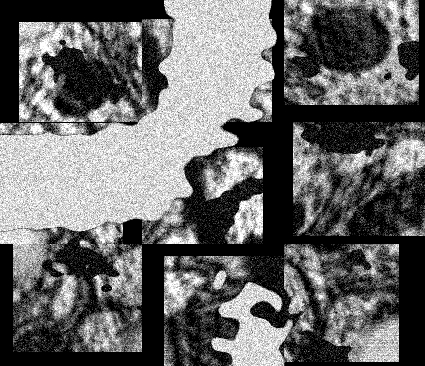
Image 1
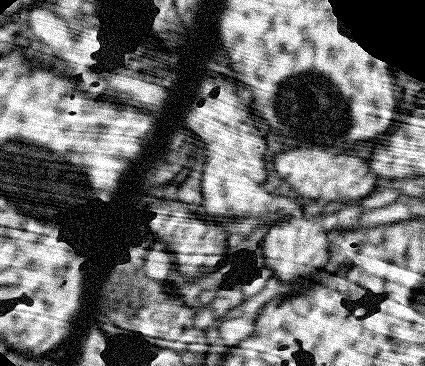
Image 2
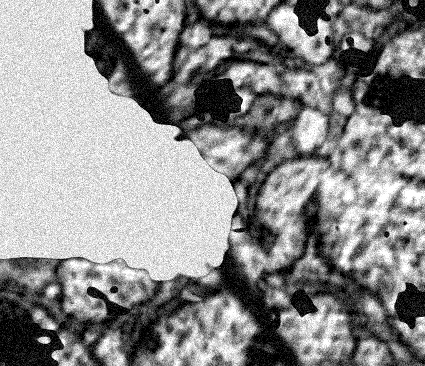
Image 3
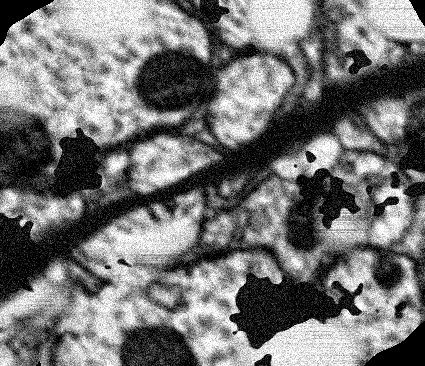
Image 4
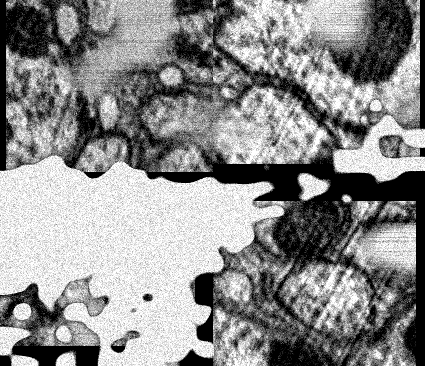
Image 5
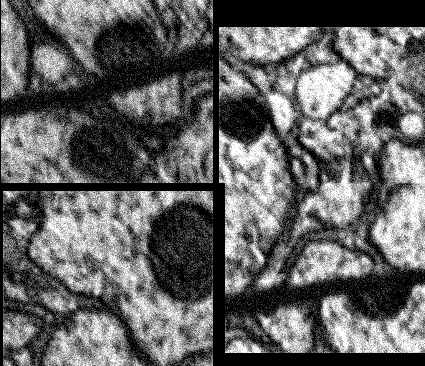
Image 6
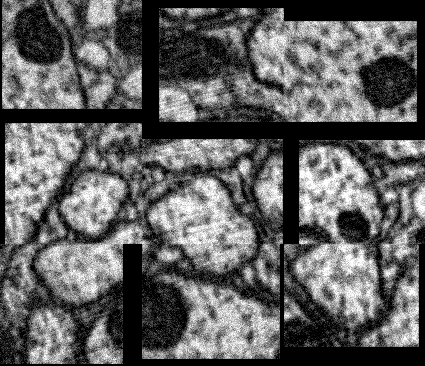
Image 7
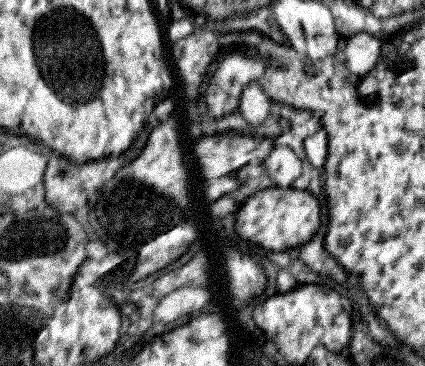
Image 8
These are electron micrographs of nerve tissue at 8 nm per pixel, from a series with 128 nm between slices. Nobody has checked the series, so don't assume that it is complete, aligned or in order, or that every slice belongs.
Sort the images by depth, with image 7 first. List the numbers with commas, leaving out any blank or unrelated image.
7, 4, 1, 2, 6, 5, 3, 8

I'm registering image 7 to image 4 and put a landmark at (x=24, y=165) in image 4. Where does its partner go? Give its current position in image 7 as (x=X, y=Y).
(x=315, y=330)

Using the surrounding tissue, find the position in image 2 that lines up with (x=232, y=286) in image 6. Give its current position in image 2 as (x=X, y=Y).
(x=366, y=242)

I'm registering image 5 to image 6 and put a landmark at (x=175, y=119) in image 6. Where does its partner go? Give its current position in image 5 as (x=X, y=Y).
(x=365, y=330)

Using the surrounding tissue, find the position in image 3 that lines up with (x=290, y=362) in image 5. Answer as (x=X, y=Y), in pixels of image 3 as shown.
(x=147, y=341)

